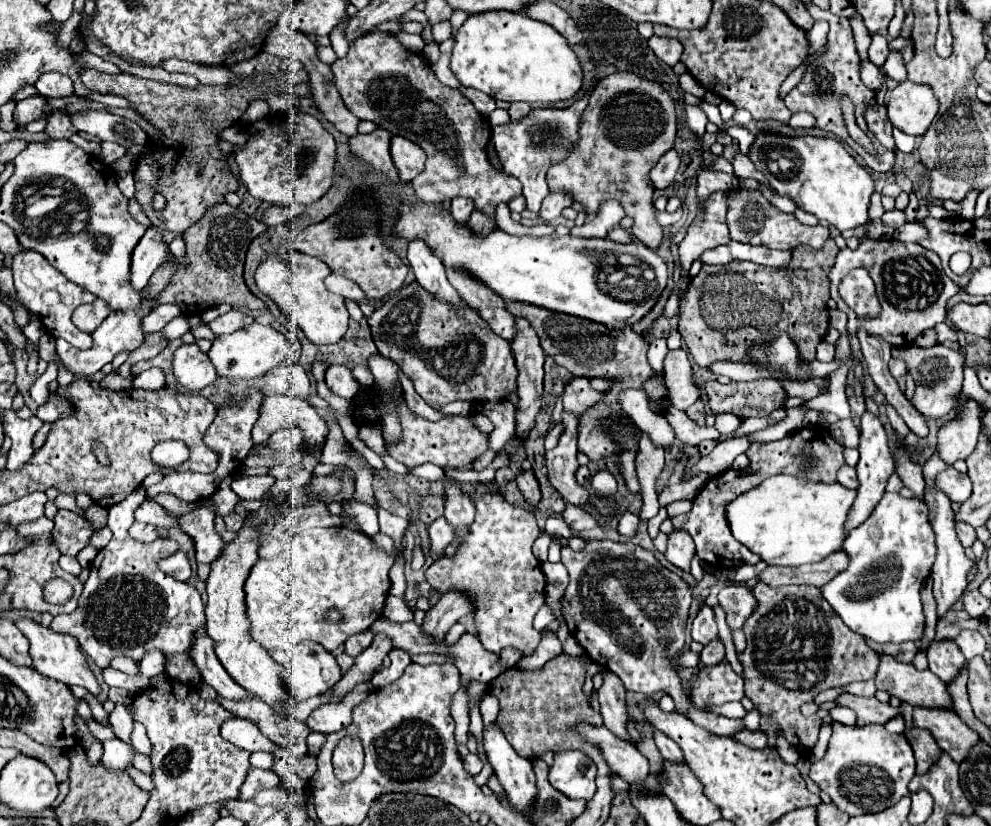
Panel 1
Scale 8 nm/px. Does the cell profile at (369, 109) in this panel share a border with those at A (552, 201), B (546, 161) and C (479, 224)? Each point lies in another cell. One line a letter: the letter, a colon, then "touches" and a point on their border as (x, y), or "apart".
A: apart
B: touches (514, 178)
C: touches (486, 216)

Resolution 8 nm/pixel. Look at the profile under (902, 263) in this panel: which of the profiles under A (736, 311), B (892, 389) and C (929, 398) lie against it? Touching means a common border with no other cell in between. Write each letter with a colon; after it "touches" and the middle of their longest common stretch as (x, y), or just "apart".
A: touches (829, 272)
B: touches (874, 335)
C: touches (903, 346)

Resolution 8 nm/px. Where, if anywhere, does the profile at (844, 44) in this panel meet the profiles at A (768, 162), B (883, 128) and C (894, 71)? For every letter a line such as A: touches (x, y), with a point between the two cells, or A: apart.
A: touches (847, 146)
B: touches (864, 111)
C: apart

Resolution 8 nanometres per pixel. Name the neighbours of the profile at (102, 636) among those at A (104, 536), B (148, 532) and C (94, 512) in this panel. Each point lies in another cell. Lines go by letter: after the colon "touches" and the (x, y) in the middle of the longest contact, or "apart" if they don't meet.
A: touches (111, 537)
B: touches (139, 540)
C: touches (108, 517)

